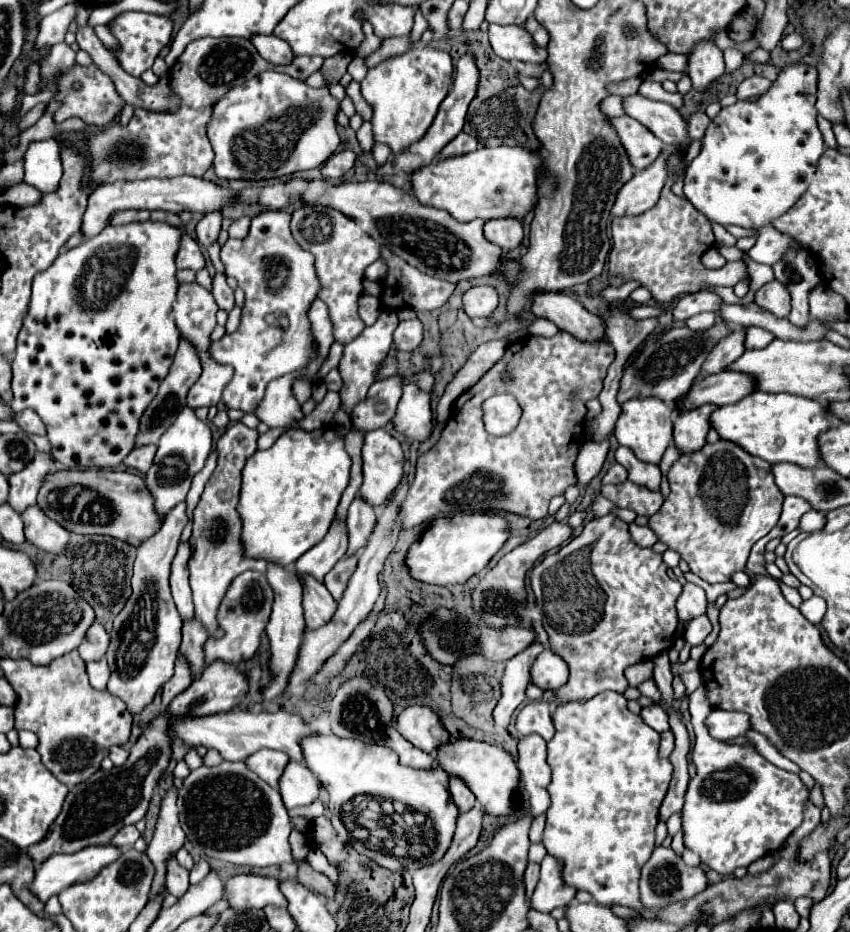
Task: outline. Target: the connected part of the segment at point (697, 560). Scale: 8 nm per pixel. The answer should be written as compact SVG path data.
M720 439L720 441L716 441L716 443L706 443L700 451L684 453L684 455L670 467L670 471L668 471L670 495L666 497L662 509L650 517L650 529L658 535L658 539L660 539L662 543L666 543L670 549L678 551L678 553L682 555L682 559L688 563L690 571L696 573L698 577L702 577L704 581L708 581L708 583L724 583L724 581L730 581L730 577L732 577L734 571L746 569L746 561L748 561L748 553L750 553L752 545L754 545L760 537L768 535L768 531L778 523L778 517L780 517L780 511L782 511L784 495L782 495L782 491L774 485L774 475L770 473L770 469L772 469L770 463L766 463L764 459L758 459L758 457L746 453L742 447L738 447L738 445L734 445L734 443L726 441L726 439Z

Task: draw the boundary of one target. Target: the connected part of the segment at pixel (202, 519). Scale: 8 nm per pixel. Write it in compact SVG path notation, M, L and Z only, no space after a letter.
M232 423L228 425L226 433L218 439L218 465L206 483L200 503L194 509L194 529L190 537L192 545L192 559L190 559L190 587L194 593L194 607L196 617L208 631L208 635L220 637L220 629L216 623L218 605L232 583L234 577L248 569L256 569L266 573L268 563L262 559L248 559L244 557L244 547L240 543L240 515L236 511L238 495L240 495L240 473L248 457L252 457L258 451L258 431L246 427L244 423Z

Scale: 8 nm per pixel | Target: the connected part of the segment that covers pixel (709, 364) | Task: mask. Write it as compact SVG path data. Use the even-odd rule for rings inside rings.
M736 327L724 341L720 341L710 351L710 357L704 361L704 365L698 373L698 377L694 379L694 383L700 381L702 377L726 371L726 365L732 365L742 353L744 353L744 329Z

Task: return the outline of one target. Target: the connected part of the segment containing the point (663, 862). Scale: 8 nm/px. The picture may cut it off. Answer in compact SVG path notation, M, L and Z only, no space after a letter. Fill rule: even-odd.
M656 847L650 861L642 867L640 895L642 895L642 903L648 909L660 909L672 901L680 901L680 899L698 895L700 891L706 889L706 885L708 883L706 883L706 875L704 875L702 867L688 867L672 849Z

